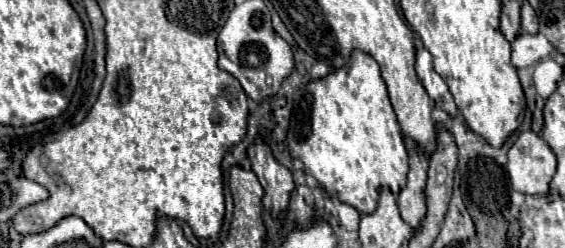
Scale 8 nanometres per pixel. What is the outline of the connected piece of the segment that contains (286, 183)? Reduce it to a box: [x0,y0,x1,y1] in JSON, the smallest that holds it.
[247,142,295,218]

